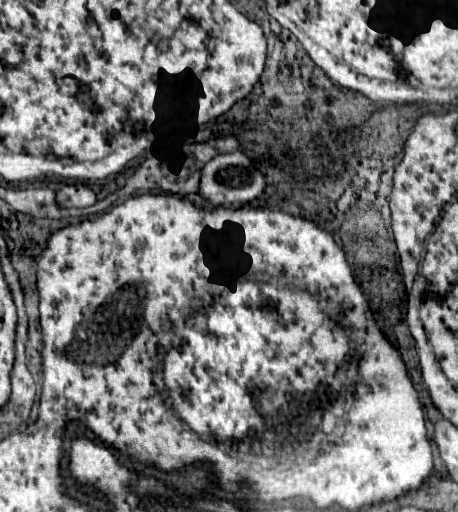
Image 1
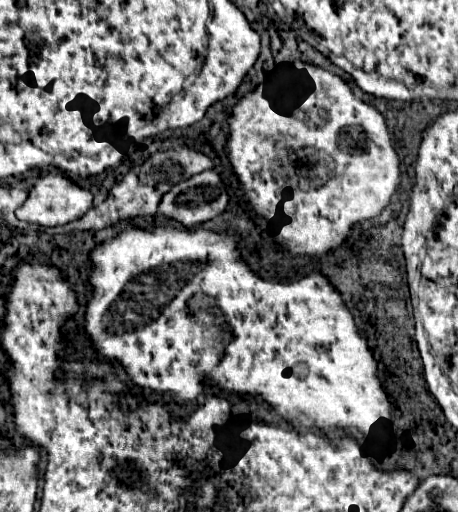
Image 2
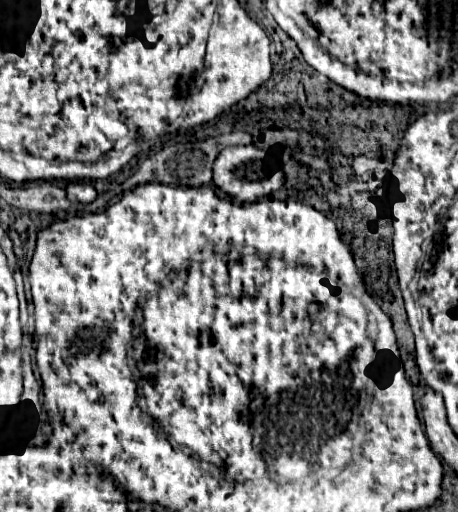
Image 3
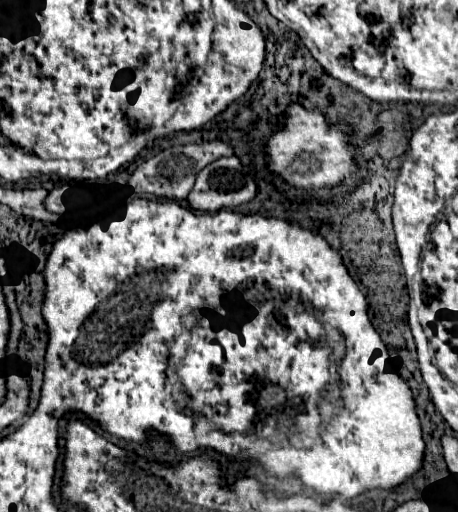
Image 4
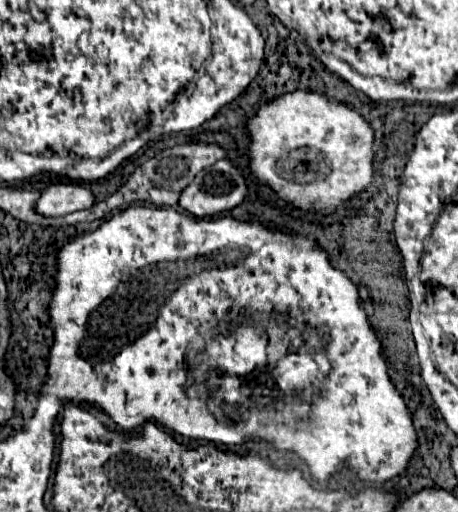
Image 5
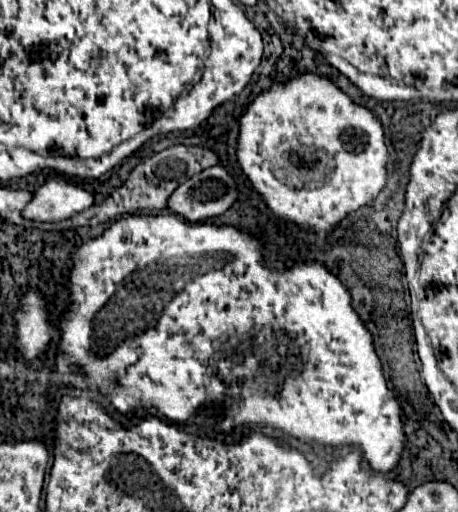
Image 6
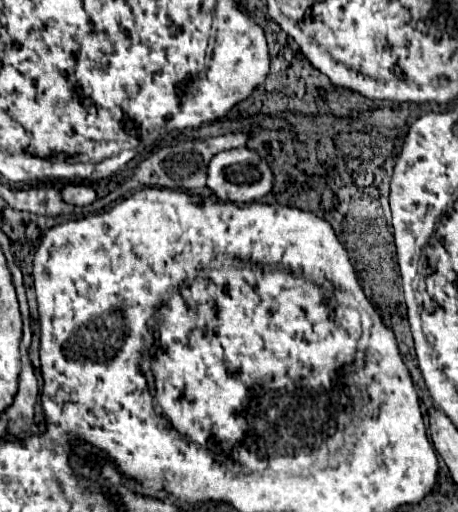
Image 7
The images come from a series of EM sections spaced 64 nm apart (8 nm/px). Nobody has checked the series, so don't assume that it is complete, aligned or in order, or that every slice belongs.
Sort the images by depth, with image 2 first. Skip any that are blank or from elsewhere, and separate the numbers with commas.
2, 6, 5, 4, 1, 7, 3

